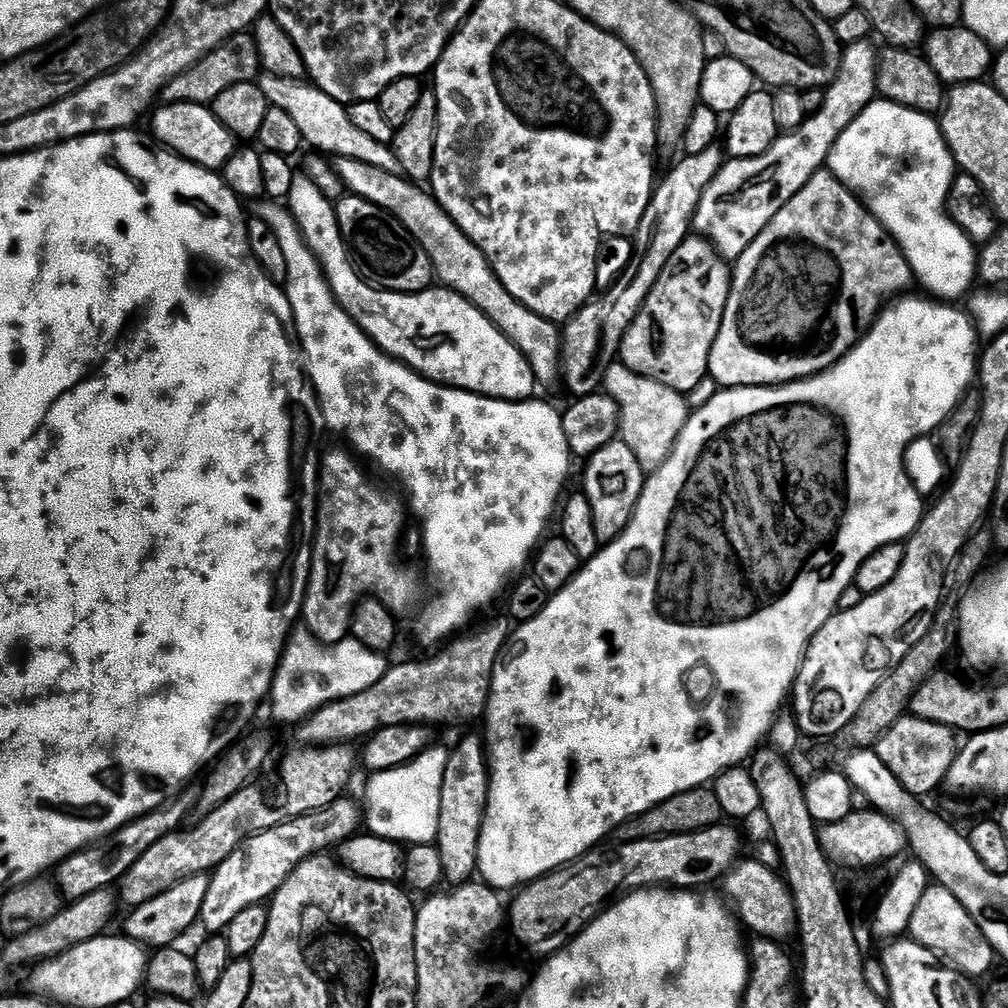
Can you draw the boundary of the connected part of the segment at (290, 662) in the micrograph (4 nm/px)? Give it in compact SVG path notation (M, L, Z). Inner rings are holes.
M307 626L293 628L280 655L280 664L272 680L270 705L272 716L280 724L299 725L325 704L347 696L356 696L383 678L390 664L381 653L362 646L354 639L337 644L321 644Z

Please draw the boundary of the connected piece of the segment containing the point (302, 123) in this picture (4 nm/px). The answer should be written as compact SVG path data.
M267 74L261 75L258 83L262 94L266 94L269 105L278 110L286 110L286 114L290 114L290 118L298 122L305 145L313 144L316 147L313 149L317 153L327 154L332 158L337 156L354 158L358 162L366 162L370 166L378 166L391 172L401 171L400 159L396 157L391 147L382 142L374 142L374 138L368 137L363 130L358 130L358 126L354 126L354 122L348 116L348 108L330 98L315 84Z

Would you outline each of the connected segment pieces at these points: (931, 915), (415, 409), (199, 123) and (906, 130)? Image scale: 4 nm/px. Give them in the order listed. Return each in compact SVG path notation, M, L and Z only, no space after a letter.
M930 886L926 894L922 894L922 899L918 901L918 906L914 909L914 918L910 918L908 932L911 939L935 952L937 957L944 959L945 956L949 960L945 961L955 971L969 978L984 975L987 977L993 971L991 968L994 953L990 942L986 942L980 925L974 922L974 918L970 918L966 906L962 906L962 902L958 902L958 898L950 894L950 890Z
M269 200L263 201L258 207L260 207L257 212L259 219L265 220L268 223L268 225L272 227L274 232L278 234L278 240L282 242L282 250L286 253L288 274L284 279L283 283L286 285L288 301L290 302L290 306L292 307L292 322L294 325L294 332L295 335L298 337L298 347L302 353L303 363L306 365L308 379L312 382L312 389L316 392L316 399L320 401L320 409L322 410L322 414L324 415L324 423L326 425L327 431L329 433L331 431L337 432L338 435L345 436L345 438L348 439L349 444L349 446L347 445L347 447L351 449L351 451L355 453L357 457L365 456L366 459L373 460L373 462L376 463L377 466L380 467L386 475L393 476L393 478L396 479L398 483L404 484L405 490L408 491L410 495L412 495L412 497L410 497L408 500L409 505L407 504L407 507L410 509L410 512L410 507L412 507L413 514L416 515L418 519L420 519L420 528L422 531L424 531L424 552L426 555L428 555L428 572L430 575L432 575L433 586L436 587L436 593L433 594L432 601L430 601L429 604L421 610L420 617L418 617L416 620L416 640L424 648L433 647L432 649L435 649L437 646L440 646L435 646L435 644L440 644L443 642L443 640L446 640L445 642L451 641L453 637L455 637L457 634L463 633L465 629L467 629L464 627L466 627L467 624L470 623L471 620L474 619L475 616L483 610L483 608L490 607L491 604L494 603L495 600L498 599L499 596L502 595L505 591L503 594L504 596L505 593L509 591L510 585L513 583L513 581L515 581L517 577L519 577L521 573L525 571L525 569L523 570L523 568L526 567L527 564L529 567L529 565L533 563L534 553L537 551L537 549L539 549L542 541L545 539L546 533L549 531L549 529L547 530L548 519L550 519L552 515L552 519L557 515L558 505L561 503L562 497L565 495L564 487L566 487L568 484L568 475L570 475L572 472L572 462L574 462L574 455L571 450L571 446L569 446L567 442L566 430L563 429L563 415L561 415L559 411L557 411L556 413L555 410L552 409L551 406L548 404L539 404L539 402L536 401L536 398L529 398L519 402L514 400L495 400L494 398L490 398L489 396L480 396L476 392L464 392L460 388L449 388L442 384L435 384L433 380L427 380L425 376L422 376L420 375L420 373L415 372L414 369L409 368L408 365L402 364L398 360L393 360L392 357L384 353L384 351L382 351L382 349L380 349L379 346L375 344L373 340L369 338L369 336L367 336L367 334L361 328L359 328L357 324L355 324L352 321L352 319L350 318L350 314L346 314L346 310L344 309L344 307L341 306L341 304L338 303L338 301L336 301L336 296L330 290L327 278L324 277L324 267L321 266L321 264L318 262L318 258L310 250L310 246L308 245L308 243L304 241L304 235L300 233L300 228L296 225L296 219L292 217L292 213L288 211L287 207L285 205L282 205L281 203Z
M161 103L151 113L151 116L151 135L159 143L163 144L165 148L171 148L179 156L184 157L185 160L194 162L198 166L213 170L222 170L230 163L238 151L238 137L236 133L227 128L223 121L212 113L209 105Z
M883 98L873 100L870 106L866 106L866 110L862 110L862 114L858 114L858 118L854 118L854 122L850 122L850 126L846 126L844 133L838 138L838 142L832 147L832 153L828 156L827 167L836 175L840 181L856 193L864 202L864 207L872 213L874 218L878 218L878 222L886 231L896 239L896 244L904 252L904 256L910 262L912 267L912 275L917 281L921 280L926 287L929 288L933 297L939 298L944 302L956 302L959 296L967 297L969 295L968 287L972 283L977 283L977 261L978 248L972 243L972 240L956 225L956 223L948 216L948 195L952 189L952 182L958 175L956 159L953 158L952 152L948 149L948 143L944 140L944 135L940 133L939 123L929 113L919 112L913 108L907 108L901 104L895 104Z

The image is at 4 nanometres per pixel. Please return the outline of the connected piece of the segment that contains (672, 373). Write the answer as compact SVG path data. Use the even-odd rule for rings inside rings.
M689 235L654 282L622 342L619 359L634 374L662 382L670 390L681 394L694 391L708 376L710 350L722 326L732 274L729 261L707 239Z

